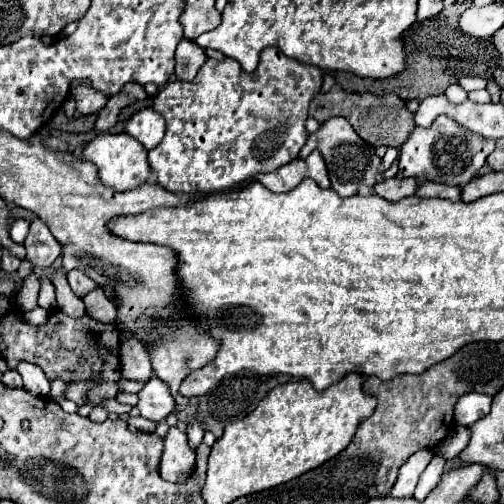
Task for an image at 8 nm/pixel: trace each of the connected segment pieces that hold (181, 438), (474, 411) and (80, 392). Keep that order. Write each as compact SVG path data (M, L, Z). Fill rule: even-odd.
M177 426L165 436L165 450L161 458L161 478L167 482L183 482L195 468L195 448L189 446L187 434Z
M477 392L465 394L459 398L455 406L455 422L461 426L471 426L479 418L487 416L489 408L491 408L491 396L477 394Z
M75 382L75 384L69 384L67 390L65 390L65 396L69 400L73 400L77 406L83 406L85 404L85 396L87 396L91 386L93 386L93 382Z

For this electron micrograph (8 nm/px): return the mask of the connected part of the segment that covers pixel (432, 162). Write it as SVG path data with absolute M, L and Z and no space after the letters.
M439 116L431 128L417 126L403 144L399 154L399 176L413 176L417 180L433 180L451 186L467 184L485 164L487 156L495 150L495 140L483 138L449 116Z

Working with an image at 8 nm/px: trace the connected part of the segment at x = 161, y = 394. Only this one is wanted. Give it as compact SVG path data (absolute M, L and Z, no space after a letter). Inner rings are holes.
M151 378L145 384L145 388L139 392L137 408L143 418L161 422L175 410L175 400L173 400L167 384L163 384L159 378Z

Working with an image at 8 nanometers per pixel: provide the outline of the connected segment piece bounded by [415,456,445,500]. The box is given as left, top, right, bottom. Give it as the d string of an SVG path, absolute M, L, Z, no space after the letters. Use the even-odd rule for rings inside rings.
M433 456L431 464L419 476L419 482L417 482L417 488L415 488L415 500L425 500L427 494L441 482L443 466L445 466L445 460L441 456Z

